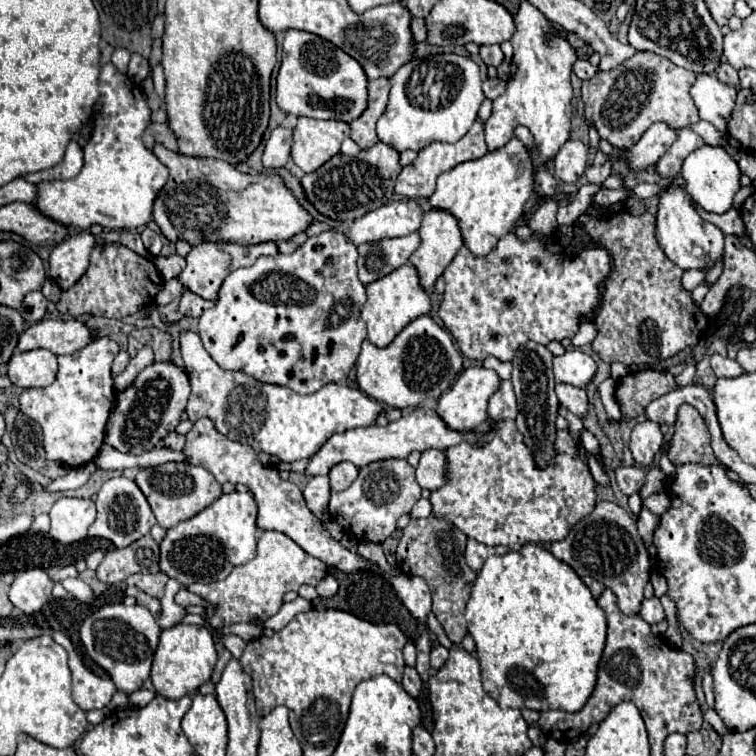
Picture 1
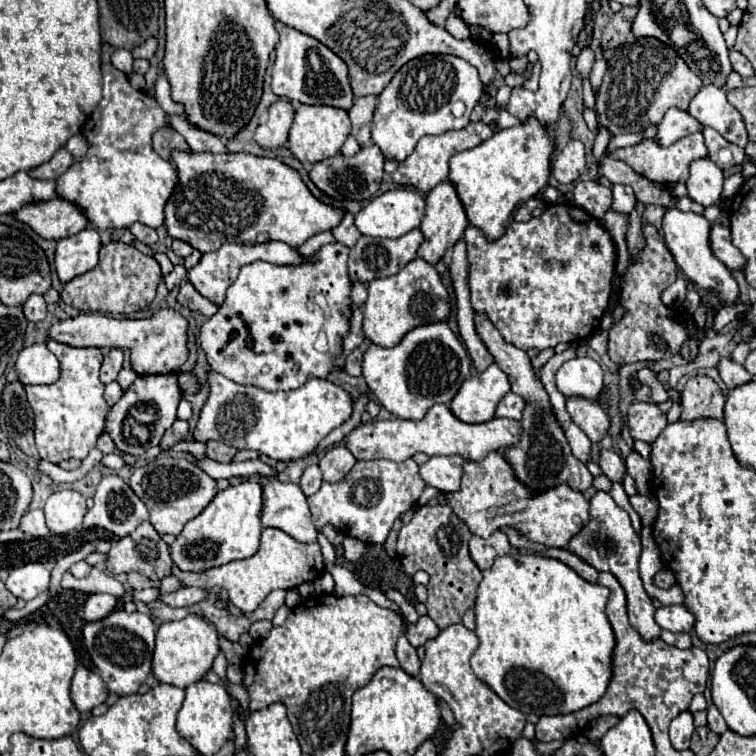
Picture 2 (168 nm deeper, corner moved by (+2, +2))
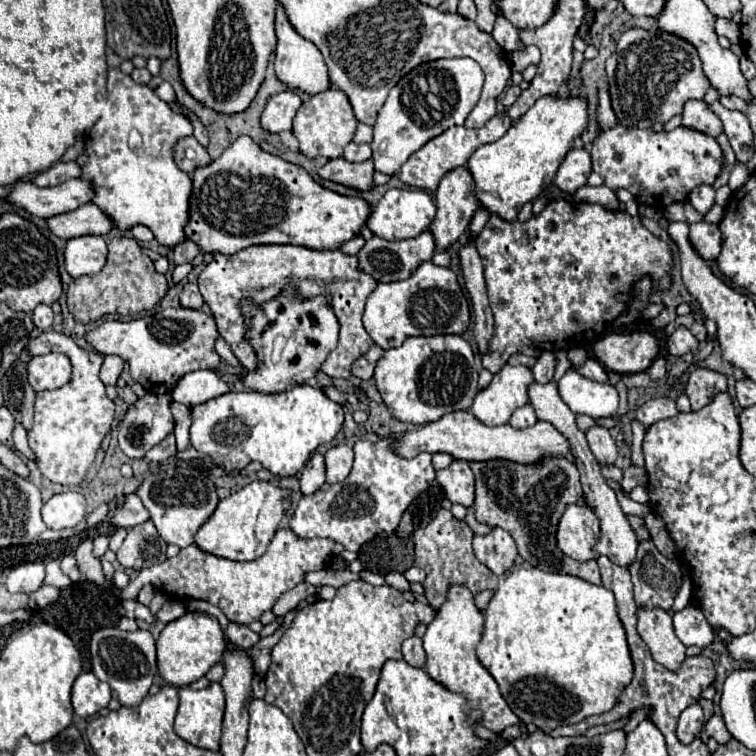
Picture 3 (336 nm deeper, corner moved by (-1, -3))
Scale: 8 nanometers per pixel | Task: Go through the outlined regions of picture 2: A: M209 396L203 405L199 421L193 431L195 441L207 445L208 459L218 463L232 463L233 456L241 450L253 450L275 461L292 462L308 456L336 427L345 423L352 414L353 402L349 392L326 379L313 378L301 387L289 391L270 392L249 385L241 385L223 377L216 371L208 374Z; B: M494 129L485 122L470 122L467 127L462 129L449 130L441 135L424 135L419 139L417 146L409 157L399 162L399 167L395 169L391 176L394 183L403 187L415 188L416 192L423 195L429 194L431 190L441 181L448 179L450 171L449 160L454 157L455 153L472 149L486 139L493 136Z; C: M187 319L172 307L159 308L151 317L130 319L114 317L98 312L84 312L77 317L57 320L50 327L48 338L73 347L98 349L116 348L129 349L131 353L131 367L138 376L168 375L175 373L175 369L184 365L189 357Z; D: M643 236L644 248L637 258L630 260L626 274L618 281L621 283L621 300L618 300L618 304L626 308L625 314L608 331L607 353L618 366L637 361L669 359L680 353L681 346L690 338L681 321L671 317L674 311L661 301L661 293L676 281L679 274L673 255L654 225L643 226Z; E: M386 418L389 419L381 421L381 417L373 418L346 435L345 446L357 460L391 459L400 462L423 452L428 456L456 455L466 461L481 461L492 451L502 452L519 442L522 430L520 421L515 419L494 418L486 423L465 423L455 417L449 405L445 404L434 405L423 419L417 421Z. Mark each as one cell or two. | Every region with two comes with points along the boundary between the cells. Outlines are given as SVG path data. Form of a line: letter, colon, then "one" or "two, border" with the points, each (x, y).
A: two, border (206, 444), (210, 440), (221, 440), (230, 444), (237, 451)
B: one
C: one
D: one
E: one

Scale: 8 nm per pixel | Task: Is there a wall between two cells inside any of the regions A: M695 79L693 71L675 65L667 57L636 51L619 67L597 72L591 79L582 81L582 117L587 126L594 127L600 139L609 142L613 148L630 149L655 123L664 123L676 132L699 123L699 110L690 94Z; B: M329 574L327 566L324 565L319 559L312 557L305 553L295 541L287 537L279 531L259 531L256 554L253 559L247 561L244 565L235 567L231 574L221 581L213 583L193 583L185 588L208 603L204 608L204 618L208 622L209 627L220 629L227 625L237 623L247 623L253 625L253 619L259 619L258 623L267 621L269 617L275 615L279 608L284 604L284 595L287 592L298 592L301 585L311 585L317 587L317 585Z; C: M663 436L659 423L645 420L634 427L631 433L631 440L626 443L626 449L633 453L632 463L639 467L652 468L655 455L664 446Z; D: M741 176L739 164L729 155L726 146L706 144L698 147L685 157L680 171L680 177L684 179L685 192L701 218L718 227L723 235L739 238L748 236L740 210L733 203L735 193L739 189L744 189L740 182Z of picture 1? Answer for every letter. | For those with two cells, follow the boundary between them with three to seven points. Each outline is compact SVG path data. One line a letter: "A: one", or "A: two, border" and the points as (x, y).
A: one
B: one
C: one
D: two, border (694, 204), (701, 206), (709, 212), (718, 213), (734, 207)

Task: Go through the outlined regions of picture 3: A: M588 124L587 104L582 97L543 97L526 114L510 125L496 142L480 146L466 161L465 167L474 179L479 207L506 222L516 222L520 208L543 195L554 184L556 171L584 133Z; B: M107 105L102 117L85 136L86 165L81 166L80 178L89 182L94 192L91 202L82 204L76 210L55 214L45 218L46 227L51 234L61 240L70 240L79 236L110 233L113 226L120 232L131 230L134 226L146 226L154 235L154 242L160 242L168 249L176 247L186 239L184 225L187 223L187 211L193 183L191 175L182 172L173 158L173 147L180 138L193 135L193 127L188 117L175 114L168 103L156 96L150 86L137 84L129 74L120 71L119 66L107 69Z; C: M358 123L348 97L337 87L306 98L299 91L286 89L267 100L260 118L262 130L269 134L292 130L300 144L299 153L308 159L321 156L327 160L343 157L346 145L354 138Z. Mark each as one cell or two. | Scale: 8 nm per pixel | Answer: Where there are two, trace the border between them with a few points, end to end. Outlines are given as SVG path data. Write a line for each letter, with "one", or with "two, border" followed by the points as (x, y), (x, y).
A: one
B: two, border (91, 202), (103, 213), (113, 225)
C: two, border (304, 98), (295, 112), (292, 120), (292, 130)

